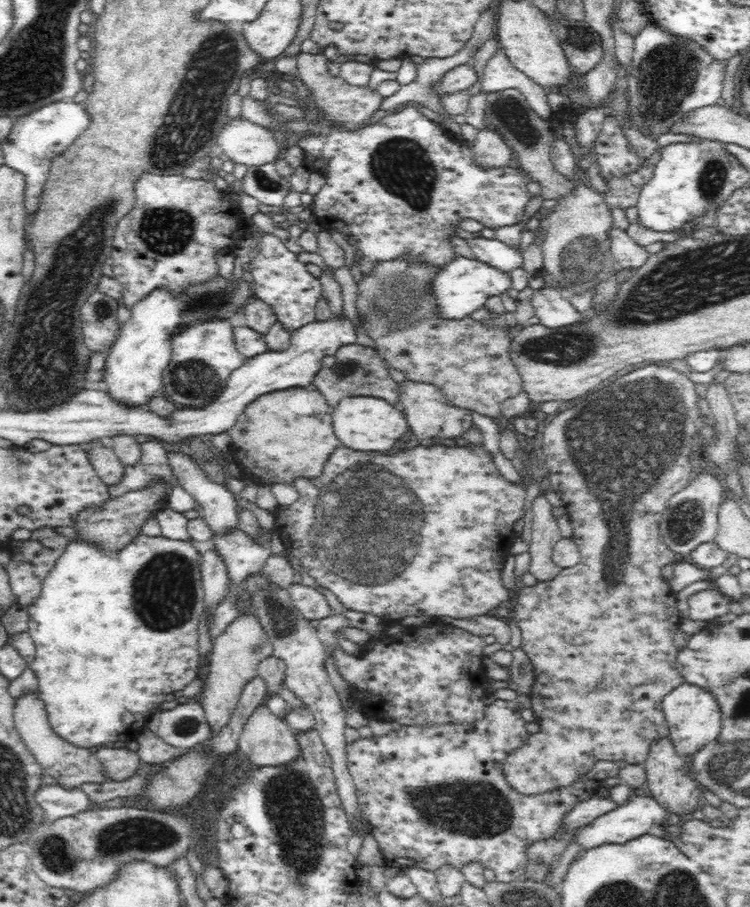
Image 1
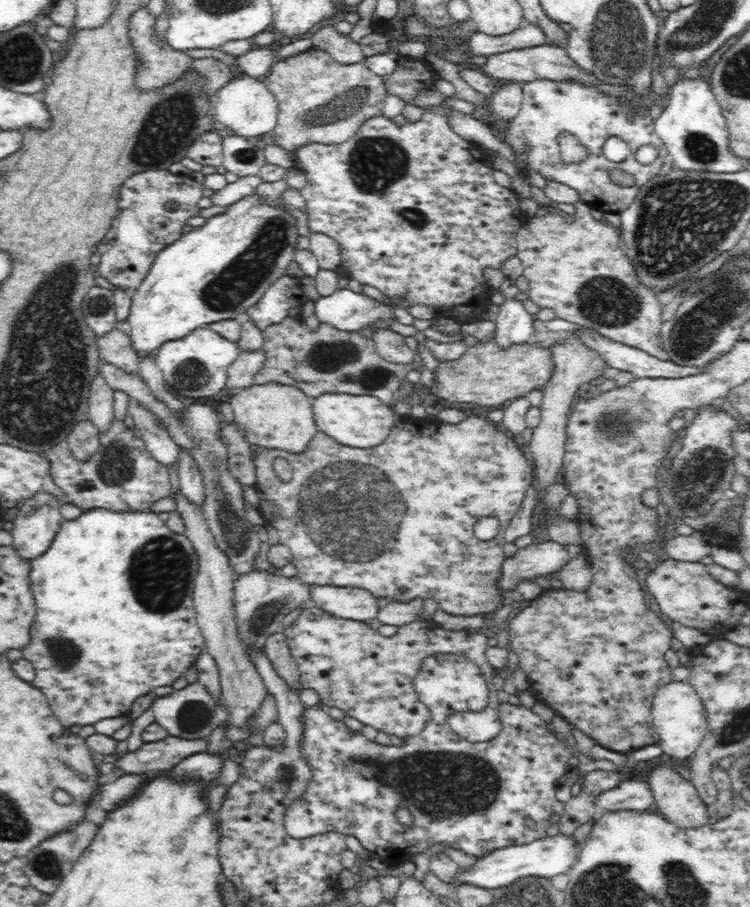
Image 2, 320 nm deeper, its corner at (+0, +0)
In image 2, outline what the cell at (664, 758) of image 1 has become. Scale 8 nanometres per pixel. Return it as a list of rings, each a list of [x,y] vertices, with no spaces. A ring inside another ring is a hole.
[[[667,764],[656,766],[648,773],[648,785],[652,789],[658,812],[677,827],[698,828],[708,823],[705,802],[692,782]]]

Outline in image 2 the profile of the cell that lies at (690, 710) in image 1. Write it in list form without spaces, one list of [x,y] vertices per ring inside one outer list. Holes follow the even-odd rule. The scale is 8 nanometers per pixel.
[[[670,681],[653,697],[651,720],[655,726],[659,747],[673,760],[686,759],[703,741],[708,730],[708,721],[702,699],[687,681]]]

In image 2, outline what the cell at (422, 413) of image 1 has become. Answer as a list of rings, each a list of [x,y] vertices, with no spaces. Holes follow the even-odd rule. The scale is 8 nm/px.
[[[387,327],[376,329],[372,336],[380,357],[385,358],[390,364],[412,364],[414,352],[406,343],[405,336]]]

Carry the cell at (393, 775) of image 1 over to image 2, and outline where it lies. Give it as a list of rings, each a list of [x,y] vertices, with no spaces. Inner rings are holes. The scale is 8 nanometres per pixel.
[[[440,654],[437,656],[430,655],[422,663],[421,669],[417,672],[417,675],[413,680],[414,689],[417,693],[420,702],[424,703],[431,712],[432,717],[426,723],[424,730],[416,736],[404,738],[404,742],[401,746],[394,745],[380,745],[378,742],[370,741],[362,735],[361,732],[354,732],[350,730],[342,721],[338,721],[326,712],[322,711],[318,705],[304,707],[303,710],[303,739],[301,742],[302,754],[305,754],[305,759],[309,762],[309,767],[312,771],[312,778],[308,781],[305,793],[301,799],[294,801],[291,805],[288,805],[286,812],[283,816],[283,823],[287,833],[292,838],[309,838],[316,836],[317,834],[334,832],[342,833],[347,836],[355,836],[360,844],[372,852],[374,857],[384,861],[388,866],[399,866],[402,863],[410,860],[410,858],[416,854],[424,852],[427,848],[434,844],[445,842],[447,846],[452,848],[458,848],[458,850],[464,851],[466,854],[472,856],[485,857],[493,850],[506,848],[507,846],[521,845],[530,843],[538,838],[545,836],[545,830],[551,825],[549,819],[555,814],[554,804],[556,804],[555,788],[559,784],[559,778],[569,771],[573,766],[570,763],[570,757],[574,756],[569,750],[566,742],[560,741],[556,738],[554,732],[548,729],[548,724],[540,716],[536,715],[531,709],[524,707],[523,705],[512,705],[510,703],[499,703],[497,711],[502,723],[502,730],[498,736],[494,736],[486,742],[469,742],[463,739],[456,732],[452,731],[448,725],[448,716],[450,714],[456,714],[456,712],[480,712],[484,710],[489,704],[489,689],[484,676],[484,673],[478,668],[478,665],[472,663],[470,659],[458,654]],[[406,807],[414,822],[410,826],[402,826],[397,819],[397,808]]]

